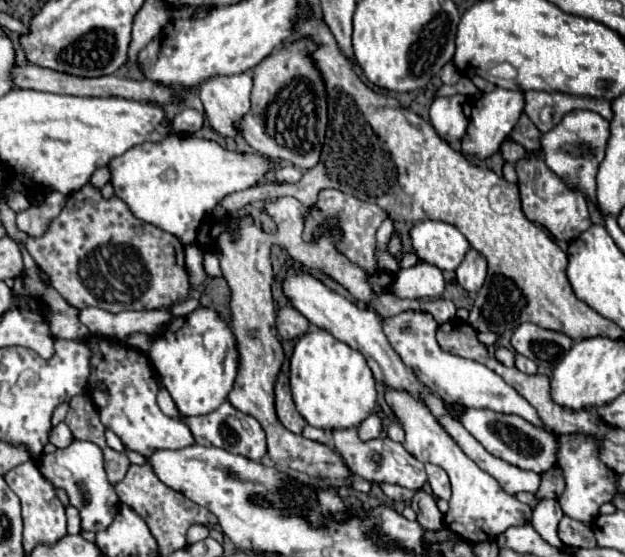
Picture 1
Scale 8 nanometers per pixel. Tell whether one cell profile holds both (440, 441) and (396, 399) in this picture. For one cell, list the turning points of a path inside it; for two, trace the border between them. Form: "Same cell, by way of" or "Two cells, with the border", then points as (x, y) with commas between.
Same cell, by way of (416, 423)

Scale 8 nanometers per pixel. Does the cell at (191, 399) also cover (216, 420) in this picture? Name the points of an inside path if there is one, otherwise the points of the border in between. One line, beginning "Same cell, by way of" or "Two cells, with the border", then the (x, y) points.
Two cells, with the border (160, 384), (163, 384), (170, 393), (175, 405), (178, 407), (178, 412), (186, 416), (206, 415), (218, 409), (218, 406), (221, 406), (228, 400)

